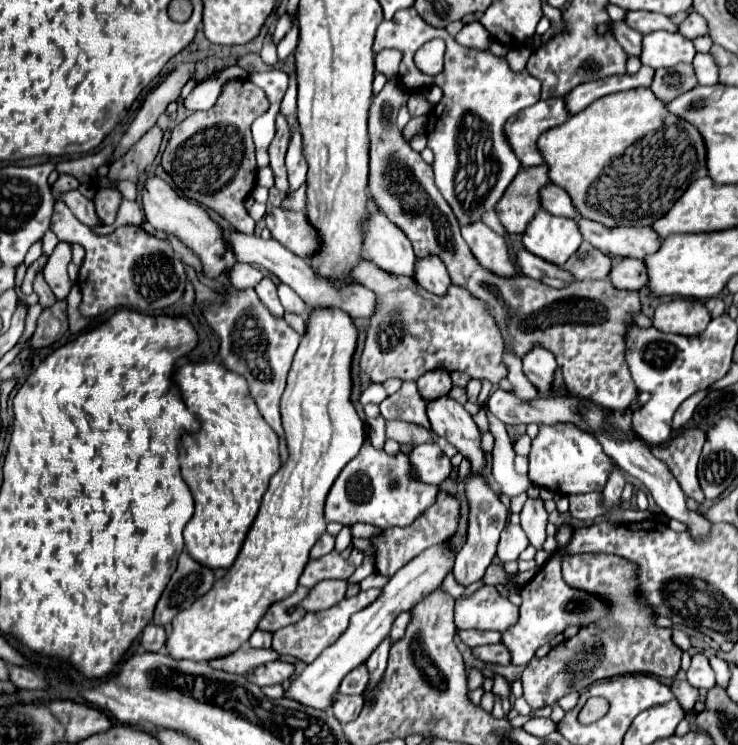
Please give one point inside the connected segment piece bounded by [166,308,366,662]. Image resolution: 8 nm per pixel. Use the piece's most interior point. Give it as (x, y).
(323, 431)

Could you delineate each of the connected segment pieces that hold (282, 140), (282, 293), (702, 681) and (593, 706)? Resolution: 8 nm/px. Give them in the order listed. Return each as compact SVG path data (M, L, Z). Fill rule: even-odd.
M284 114L276 116L276 136L270 144L270 168L274 172L274 186L282 192L288 194L288 178L286 178L286 148L290 142L290 126Z
M280 284L280 286L277 286L277 294L286 312L294 312L294 314L302 314L302 312L306 312L306 304L304 304L304 300L302 300L290 286Z
M694 654L692 656L692 662L690 662L690 668L686 670L686 678L688 682L694 686L694 688L712 688L716 684L716 678L714 678L714 672L708 664L708 658L704 654Z
M590 698L580 712L594 712L594 722L608 712L608 702L604 698Z

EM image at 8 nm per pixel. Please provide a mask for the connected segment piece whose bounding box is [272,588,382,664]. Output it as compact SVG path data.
M372 588L372 590L368 590L368 592L360 592L358 596L346 598L346 600L338 602L336 606L332 606L332 608L328 608L328 610L324 610L324 612L306 614L300 622L276 630L276 632L274 632L272 648L274 648L276 652L280 652L280 654L294 656L294 658L300 658L302 662L310 664L312 660L318 658L318 654L320 654L324 648L332 646L332 644L340 638L340 634L344 634L344 630L348 628L348 622L350 622L352 614L356 614L356 610L364 610L364 606L372 604L372 602L380 596L380 590L382 590L382 588L376 588L376 590Z

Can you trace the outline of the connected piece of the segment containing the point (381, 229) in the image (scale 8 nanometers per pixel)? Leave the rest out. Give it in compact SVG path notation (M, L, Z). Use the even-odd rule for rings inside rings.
M368 200L368 230L364 230L364 258L374 262L386 272L412 276L414 272L414 250L408 236L390 222L384 212Z

